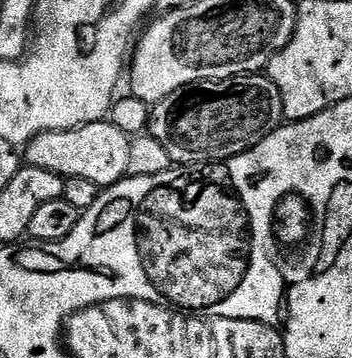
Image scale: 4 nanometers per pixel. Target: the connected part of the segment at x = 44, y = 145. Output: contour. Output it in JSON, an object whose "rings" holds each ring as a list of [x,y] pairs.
{"rings":[[[102,120],[83,124],[74,130],[43,132],[25,143],[23,158],[28,165],[35,168],[47,168],[47,172],[55,172],[63,179],[91,180],[91,184],[104,188],[114,186],[126,177],[129,139],[130,135],[119,132],[115,124]]]}

